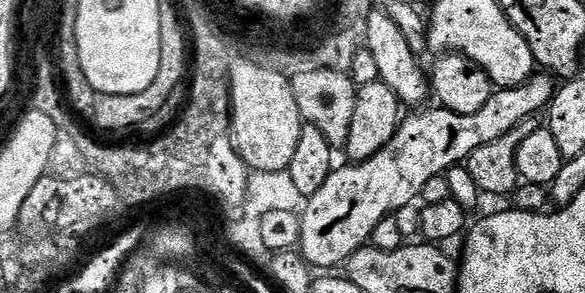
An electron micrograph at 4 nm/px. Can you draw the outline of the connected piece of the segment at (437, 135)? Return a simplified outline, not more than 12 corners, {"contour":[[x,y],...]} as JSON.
{"contour":[[554,78],[475,115],[410,112],[299,213],[301,256],[344,266],[430,179],[548,110]]}

